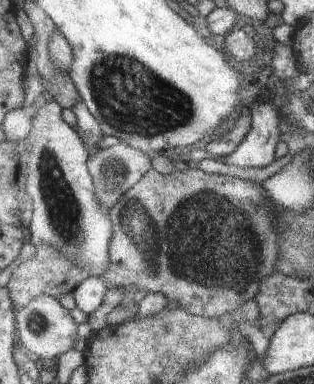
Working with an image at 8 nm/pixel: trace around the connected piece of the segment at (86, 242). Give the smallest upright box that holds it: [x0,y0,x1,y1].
[29,103,115,278]

